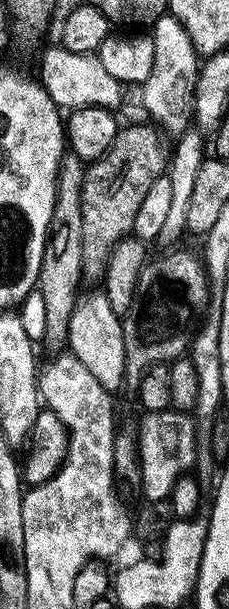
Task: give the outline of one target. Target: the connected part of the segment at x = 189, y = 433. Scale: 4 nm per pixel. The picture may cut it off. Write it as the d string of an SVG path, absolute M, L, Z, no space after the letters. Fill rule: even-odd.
M175 410L147 413L143 418L143 433L139 435L145 447L145 466L142 468L141 489L148 502L166 501L173 494L179 479L188 476L197 465L201 437L196 420L188 413Z

